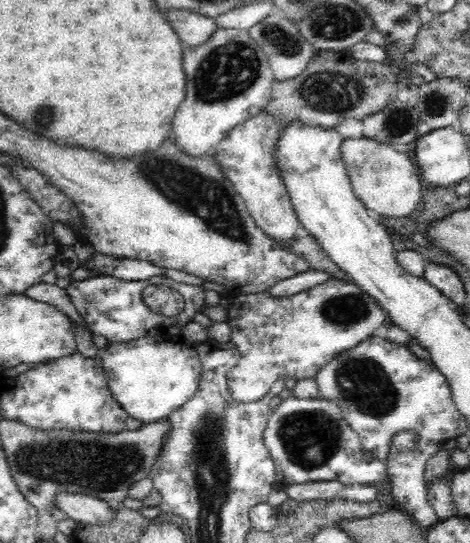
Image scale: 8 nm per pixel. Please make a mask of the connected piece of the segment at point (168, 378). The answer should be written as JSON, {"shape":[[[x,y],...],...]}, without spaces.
{"shape":[[[172,325],[128,342],[109,342],[99,357],[111,394],[129,416],[148,424],[170,416],[198,391],[201,350]]]}

